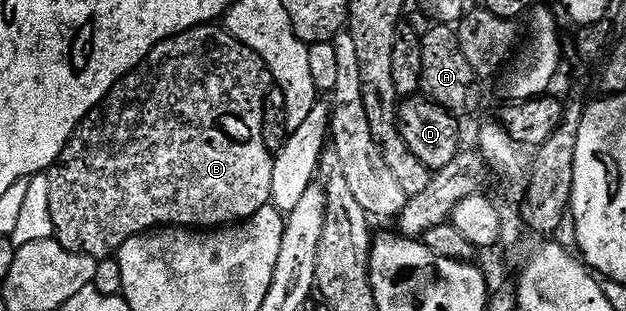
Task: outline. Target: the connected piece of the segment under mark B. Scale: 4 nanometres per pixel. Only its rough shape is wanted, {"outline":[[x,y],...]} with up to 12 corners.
{"outline":[[154,45],[49,169],[69,252],[270,203],[272,77]]}

